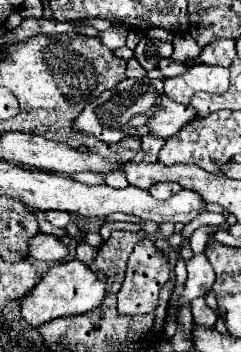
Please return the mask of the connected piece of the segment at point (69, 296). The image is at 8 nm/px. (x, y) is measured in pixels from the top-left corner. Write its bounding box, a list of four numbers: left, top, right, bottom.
[20,259,106,327]

